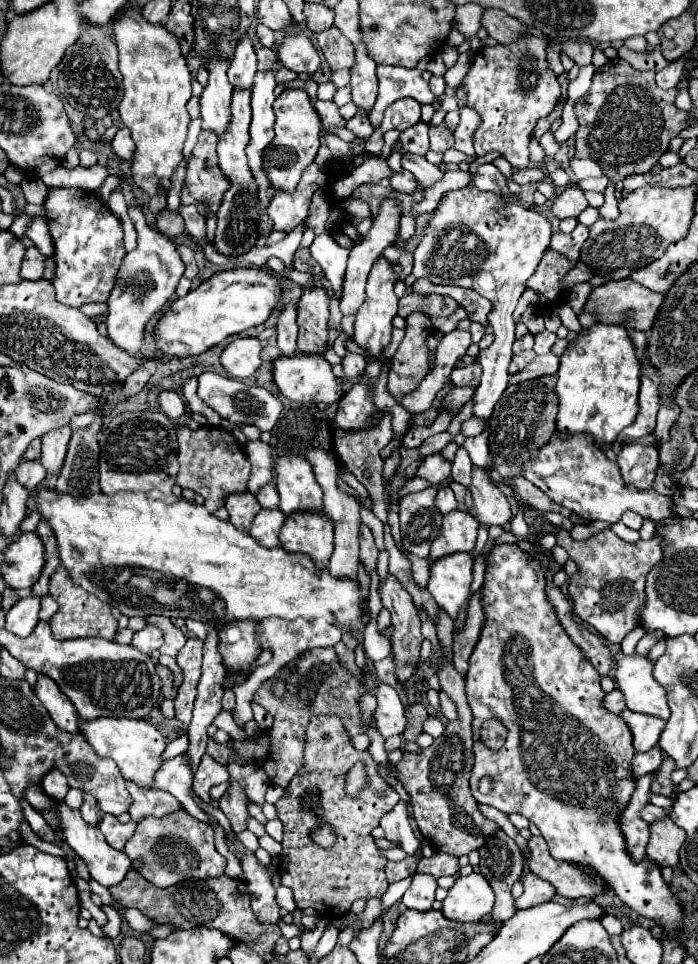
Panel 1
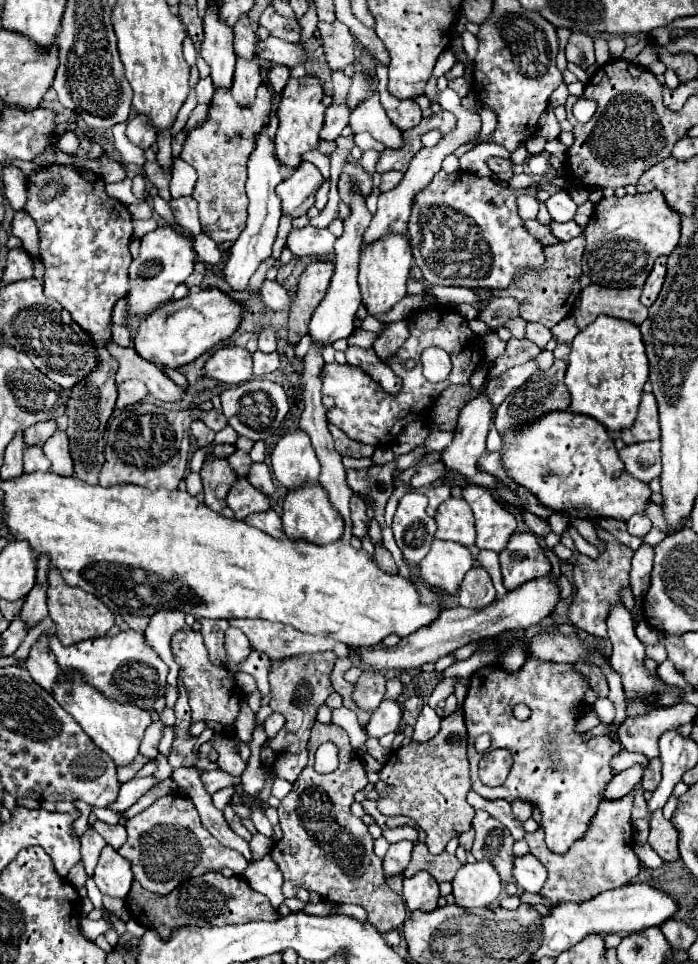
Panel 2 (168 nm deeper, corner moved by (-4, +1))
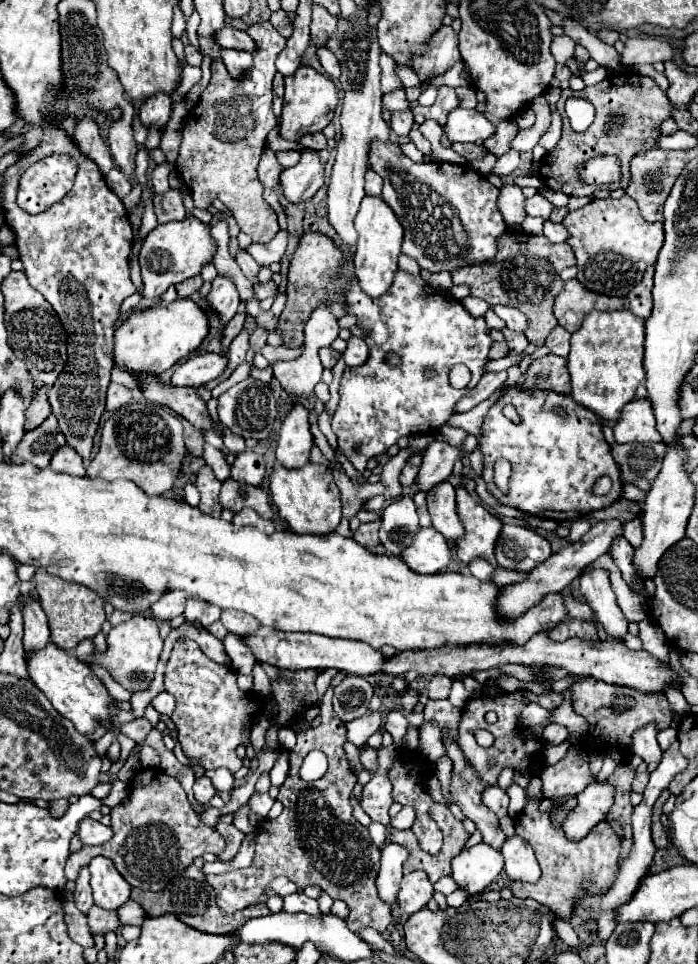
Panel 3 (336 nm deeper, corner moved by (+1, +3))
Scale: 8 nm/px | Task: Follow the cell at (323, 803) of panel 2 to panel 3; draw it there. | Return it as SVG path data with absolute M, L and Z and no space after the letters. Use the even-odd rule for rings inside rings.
M333 688L325 692L321 704L321 726L309 728L297 734L297 744L291 750L289 778L281 784L277 800L283 804L283 812L275 820L263 820L257 828L255 838L255 858L251 868L233 870L227 874L207 876L207 884L213 886L217 894L217 906L233 914L247 906L259 902L261 892L269 886L271 878L285 876L297 888L319 886L333 900L339 898L349 906L347 926L353 932L361 928L375 928L379 934L391 924L391 908L379 900L375 878L379 872L381 850L373 844L365 826L353 818L351 790L357 784L357 776L351 772L343 744L345 744L345 722L341 722L331 706ZM311 750L329 750L329 770L321 780L303 782L299 778L299 768L303 758Z

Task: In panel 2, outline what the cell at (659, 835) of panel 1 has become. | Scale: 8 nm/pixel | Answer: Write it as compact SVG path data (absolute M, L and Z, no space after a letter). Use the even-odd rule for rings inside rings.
M656 810L652 814L650 820L650 836L648 836L648 844L652 846L652 850L664 860L664 862L672 862L678 856L678 830L674 828L674 824L670 820L664 818L662 810Z

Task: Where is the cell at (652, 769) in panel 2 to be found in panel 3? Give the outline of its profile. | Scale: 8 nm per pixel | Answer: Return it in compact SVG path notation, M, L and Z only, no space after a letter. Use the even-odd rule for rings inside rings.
M639 764L635 772L637 772L637 774L635 774L635 778L633 778L633 792L643 792L645 786L647 786L647 780L649 780L647 766L645 766L645 764Z

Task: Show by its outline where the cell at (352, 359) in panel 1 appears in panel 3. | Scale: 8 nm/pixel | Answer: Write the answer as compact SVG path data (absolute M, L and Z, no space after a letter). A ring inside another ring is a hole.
M351 336L347 340L347 350L343 352L345 366L361 366L367 360L367 356L369 356L369 348L367 348L365 340Z

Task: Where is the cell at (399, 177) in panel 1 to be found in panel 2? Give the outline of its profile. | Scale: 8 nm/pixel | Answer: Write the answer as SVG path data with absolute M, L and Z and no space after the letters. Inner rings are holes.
M396 170L382 174L382 180L380 180L380 190L382 190L382 192L392 190L394 186L398 186L398 184L400 184L400 178L402 178L402 176L404 176L404 174L402 174L402 172L396 172Z

